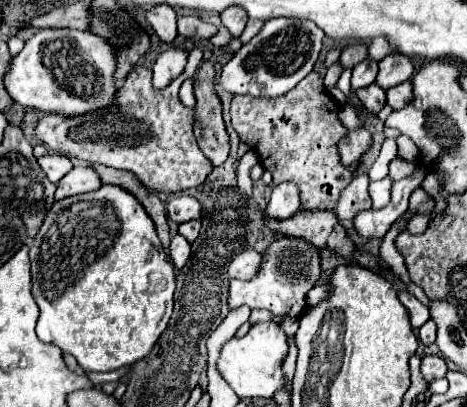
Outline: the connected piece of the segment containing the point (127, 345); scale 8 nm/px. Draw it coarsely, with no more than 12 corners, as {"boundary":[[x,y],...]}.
{"boundary":[[118,185],[56,201],[30,243],[44,343],[138,363],[174,267]]}

